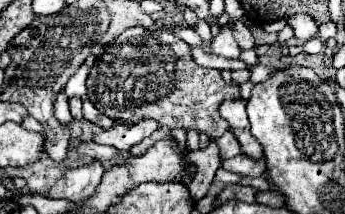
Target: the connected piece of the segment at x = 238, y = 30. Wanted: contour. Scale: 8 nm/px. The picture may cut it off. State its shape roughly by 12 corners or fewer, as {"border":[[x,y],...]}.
{"border":[[243,17],[231,21],[233,37],[241,49],[253,49],[247,25]]}

